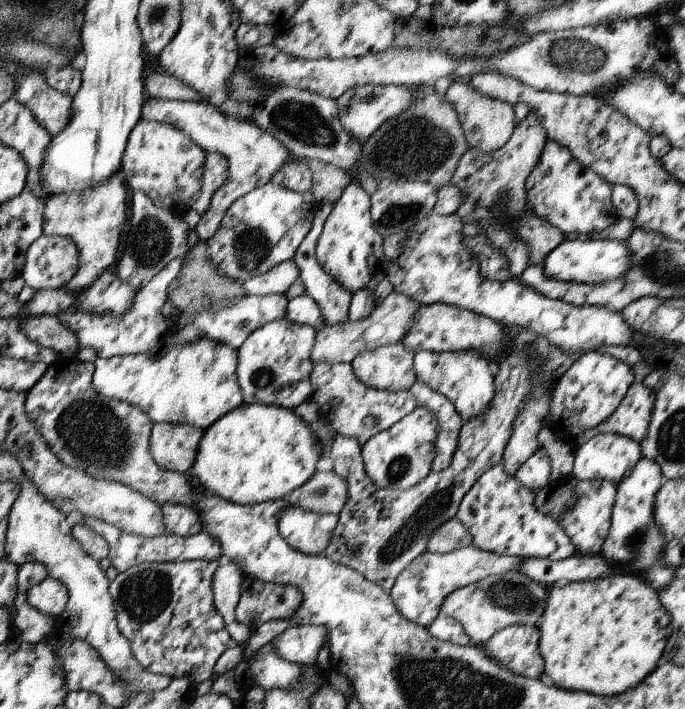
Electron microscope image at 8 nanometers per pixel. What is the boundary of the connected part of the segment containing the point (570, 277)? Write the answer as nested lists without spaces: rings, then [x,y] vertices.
[[[574,238],[565,239],[543,261],[543,272],[556,281],[598,285],[623,278],[631,270],[631,254],[626,241],[613,239]]]

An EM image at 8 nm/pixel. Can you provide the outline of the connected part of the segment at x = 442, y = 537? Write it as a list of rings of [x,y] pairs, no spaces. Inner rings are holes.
[[[456,518],[442,524],[429,539],[427,551],[430,553],[450,553],[457,549],[474,545],[472,536]]]

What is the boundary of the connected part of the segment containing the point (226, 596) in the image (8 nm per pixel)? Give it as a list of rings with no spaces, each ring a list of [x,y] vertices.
[[[224,559],[215,571],[212,582],[216,611],[223,619],[230,637],[239,646],[244,645],[251,636],[250,632],[242,630],[242,625],[235,619],[244,576],[243,569],[236,562]]]

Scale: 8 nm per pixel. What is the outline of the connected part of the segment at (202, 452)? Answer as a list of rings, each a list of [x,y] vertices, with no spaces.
[[[242,404],[204,431],[198,446],[193,468],[188,477],[208,494],[216,494],[238,505],[256,505],[267,501],[286,499],[314,476],[320,458],[324,456],[315,427],[285,407],[264,404]]]

